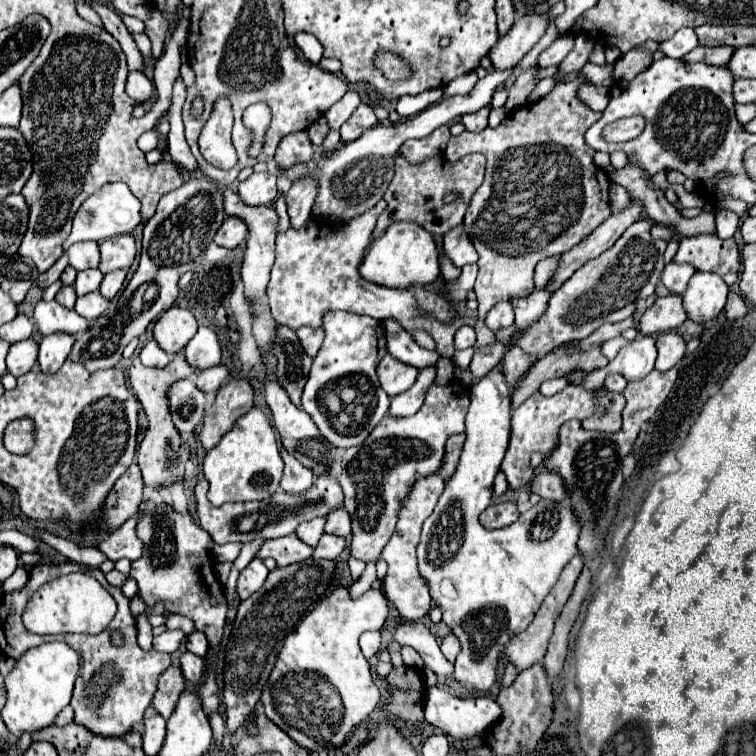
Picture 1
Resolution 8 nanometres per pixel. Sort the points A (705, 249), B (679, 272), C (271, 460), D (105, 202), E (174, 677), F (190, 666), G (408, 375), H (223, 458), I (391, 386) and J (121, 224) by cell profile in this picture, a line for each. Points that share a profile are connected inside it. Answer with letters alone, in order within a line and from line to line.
A
B
C H
D J
E
F
G I

